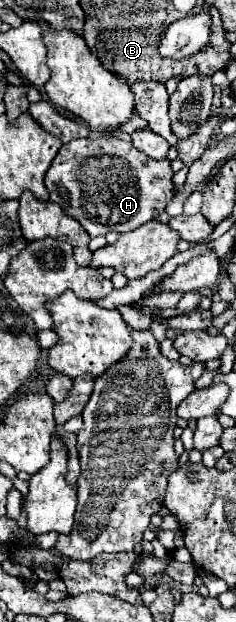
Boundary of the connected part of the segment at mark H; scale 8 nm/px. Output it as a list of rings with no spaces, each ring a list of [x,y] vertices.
[[[83,138],[61,146],[51,168],[45,174],[45,186],[49,190],[49,200],[57,202],[69,216],[73,216],[89,236],[105,236],[107,232],[129,232],[137,226],[163,214],[167,204],[177,196],[179,188],[173,184],[173,170],[167,158],[153,160],[131,142],[117,138]]]

